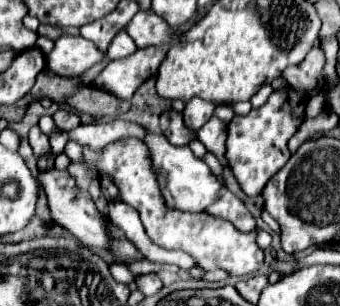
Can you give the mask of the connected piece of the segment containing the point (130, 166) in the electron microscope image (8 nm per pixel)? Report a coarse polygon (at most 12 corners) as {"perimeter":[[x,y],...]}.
{"perimeter":[[139,138],[67,172],[81,190],[109,176],[139,212],[147,236],[183,250],[205,270],[257,272],[259,230],[163,204],[151,154]]}

